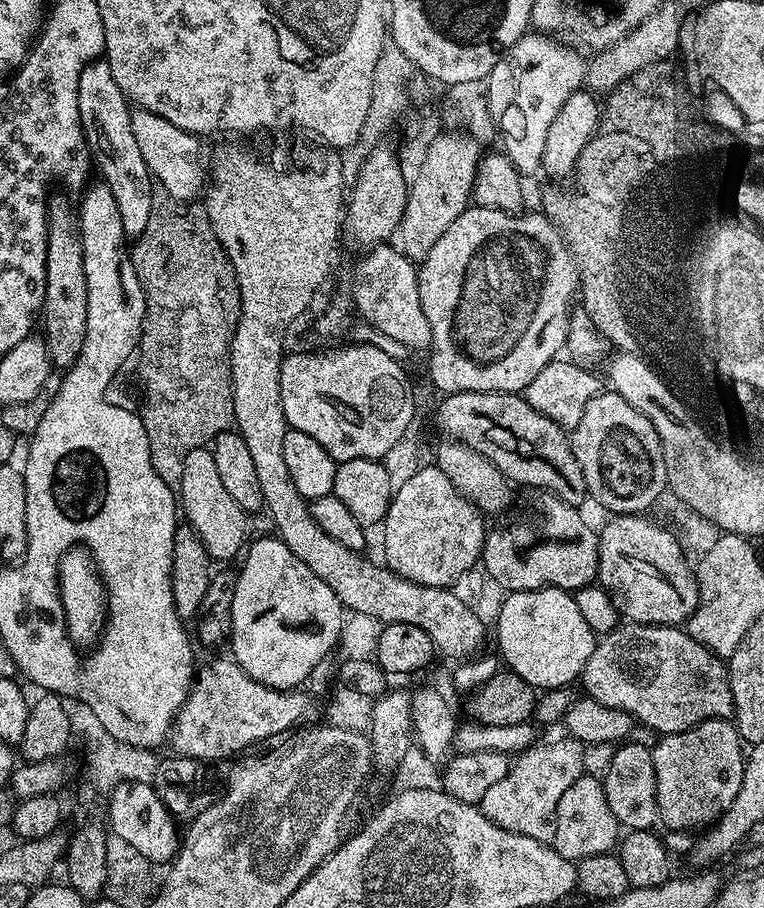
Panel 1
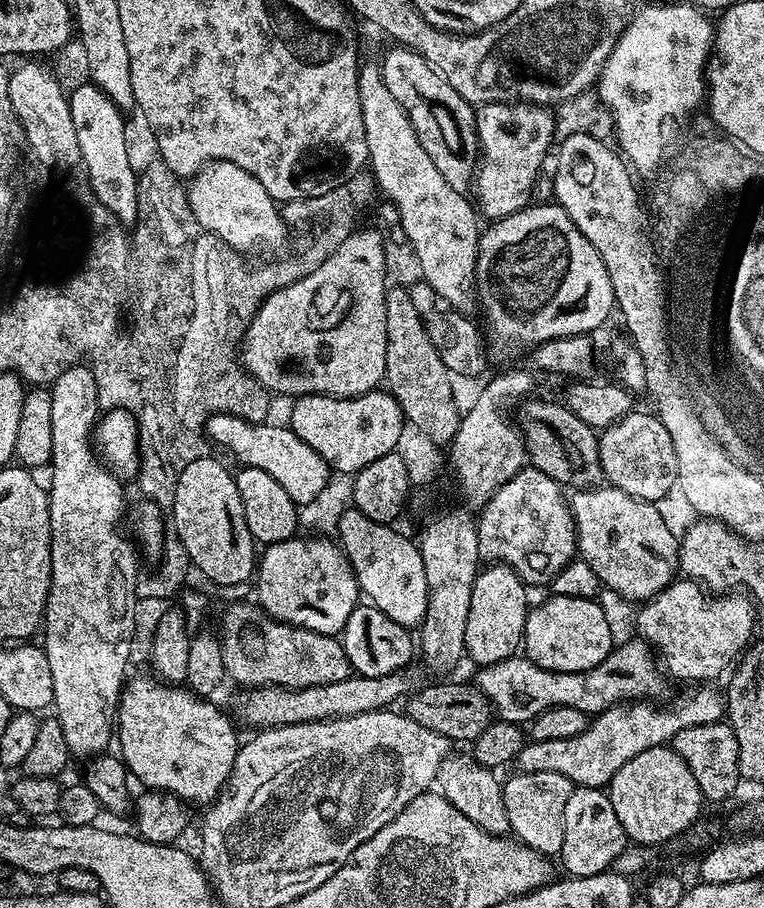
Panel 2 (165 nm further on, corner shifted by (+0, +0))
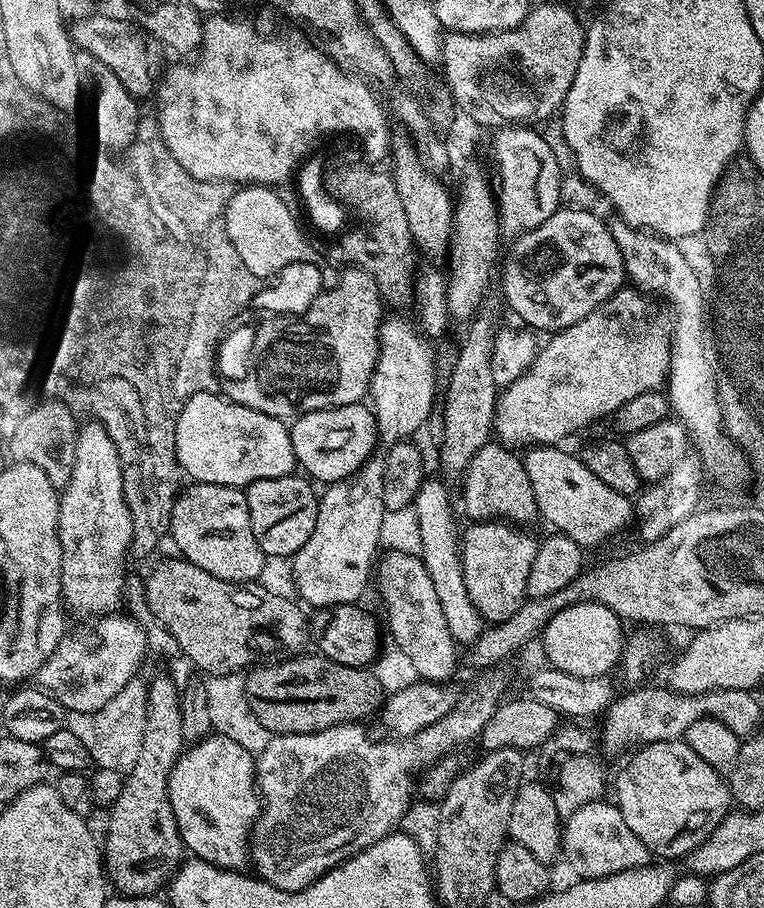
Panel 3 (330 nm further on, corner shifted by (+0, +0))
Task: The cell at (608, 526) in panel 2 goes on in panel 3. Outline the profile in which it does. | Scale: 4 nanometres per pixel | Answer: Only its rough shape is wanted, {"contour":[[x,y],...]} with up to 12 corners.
{"contour":[[523,453],[539,519],[585,550],[634,518],[579,455]]}

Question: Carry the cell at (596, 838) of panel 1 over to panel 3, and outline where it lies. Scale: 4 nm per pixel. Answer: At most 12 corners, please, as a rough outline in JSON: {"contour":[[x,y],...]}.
{"contour":[[601,798],[562,824],[582,880],[649,863],[647,846]]}

